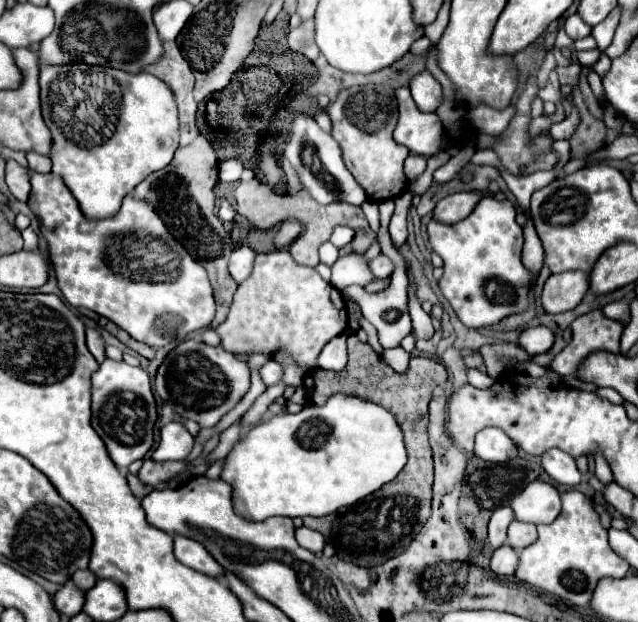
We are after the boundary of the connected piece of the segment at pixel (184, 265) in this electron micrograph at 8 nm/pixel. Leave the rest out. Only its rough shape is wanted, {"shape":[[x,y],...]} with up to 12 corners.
{"shape":[[30,173],[58,287],[160,349],[214,319],[206,269],[146,201],[88,221]]}

